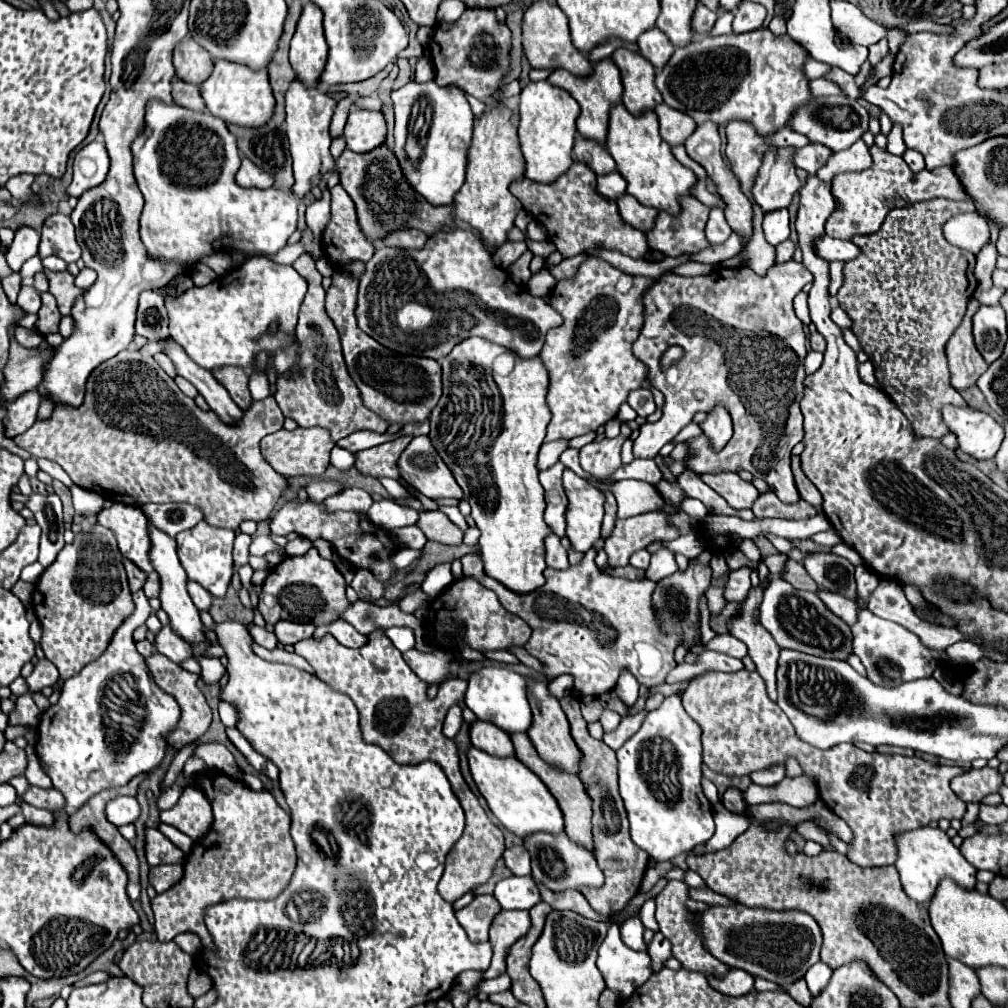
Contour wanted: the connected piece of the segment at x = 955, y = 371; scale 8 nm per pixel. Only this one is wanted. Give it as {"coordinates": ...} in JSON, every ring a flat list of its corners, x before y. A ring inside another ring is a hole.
{"coordinates":[[970,299,966,315,960,327,952,333,946,343,946,355,950,365,950,383,956,389,966,389,978,381,978,377,988,369,986,361,978,353,972,341,972,315,980,307,978,301]]}

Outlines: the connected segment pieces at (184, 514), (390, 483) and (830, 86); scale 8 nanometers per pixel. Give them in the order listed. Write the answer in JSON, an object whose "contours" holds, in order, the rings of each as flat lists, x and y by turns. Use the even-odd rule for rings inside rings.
{"contours":[[[150,503,144,505,142,509,150,517,150,521,170,537,176,537,178,533,192,529,196,523,204,519,202,509,188,503,164,503,164,505]],[[380,477,380,483,388,489,388,493,394,497,394,499,400,499,400,497,408,497,408,491,394,479,388,479,388,477]],[[814,79,814,81,810,81,810,93,814,97,822,97,822,95,844,95,834,83,830,83,826,79]]]}

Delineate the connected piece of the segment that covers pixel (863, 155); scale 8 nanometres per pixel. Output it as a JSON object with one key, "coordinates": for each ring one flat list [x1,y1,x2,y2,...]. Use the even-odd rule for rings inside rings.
{"coordinates":[[858,139,852,147,832,153,828,163,818,169,818,177,822,177,822,181,832,181,834,173,846,173,846,171,864,171,872,165,872,157,868,151,868,145]]}

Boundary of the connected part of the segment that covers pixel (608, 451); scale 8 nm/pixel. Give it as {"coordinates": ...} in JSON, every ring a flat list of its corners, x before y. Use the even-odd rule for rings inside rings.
{"coordinates":[[621,425,620,436,616,439,604,439,598,445,586,445,580,449,580,465,586,473,606,479,620,467,620,449,623,442,632,433,626,425]]}

